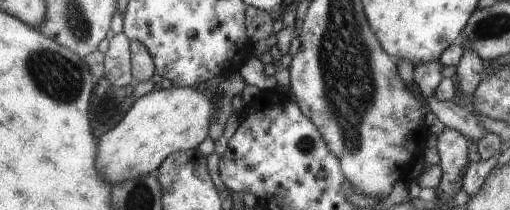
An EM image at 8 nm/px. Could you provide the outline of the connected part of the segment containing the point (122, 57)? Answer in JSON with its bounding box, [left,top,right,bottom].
[104,31,133,88]

